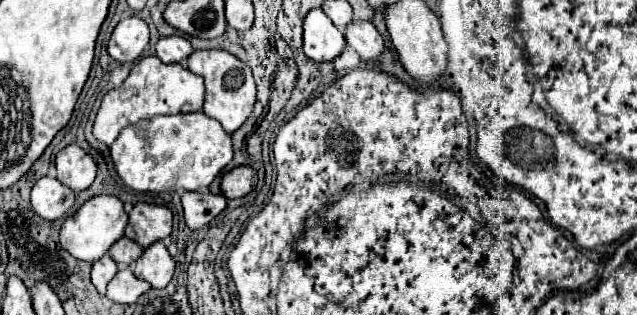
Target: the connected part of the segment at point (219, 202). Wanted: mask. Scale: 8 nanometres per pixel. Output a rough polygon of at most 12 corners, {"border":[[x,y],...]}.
{"border":[[184,192],[186,226],[198,230],[226,208],[222,194]]}

